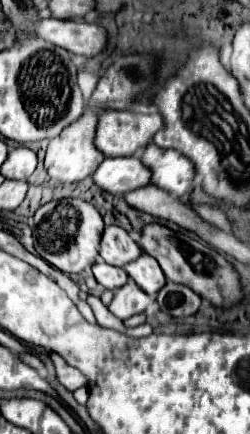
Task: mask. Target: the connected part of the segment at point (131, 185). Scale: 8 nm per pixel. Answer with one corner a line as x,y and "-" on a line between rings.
137,156
105,158
93,174
93,180
99,188
111,194
127,194
127,190
137,190
139,186
153,184
151,170
147,170
147,166
143,166

